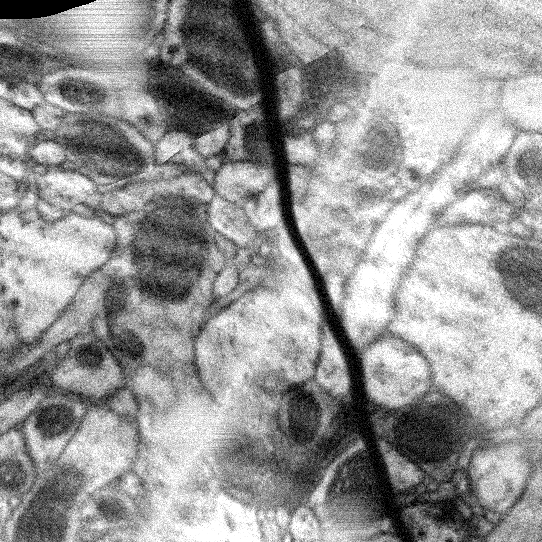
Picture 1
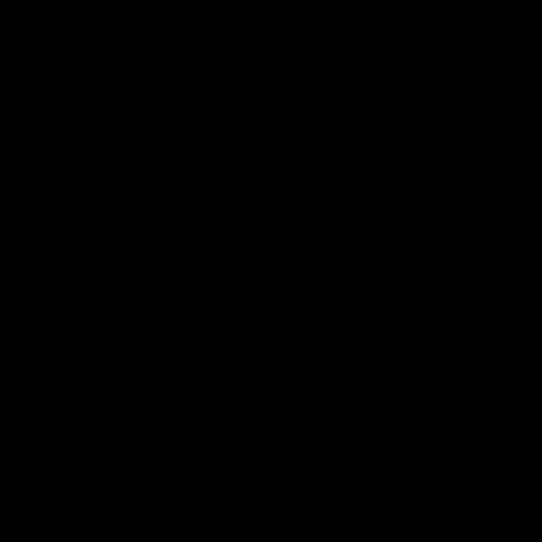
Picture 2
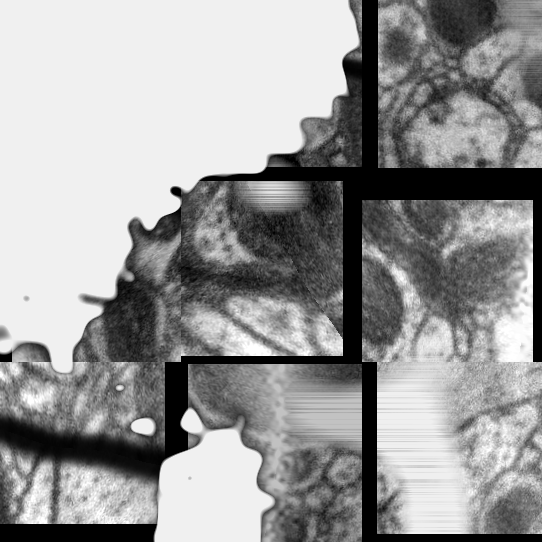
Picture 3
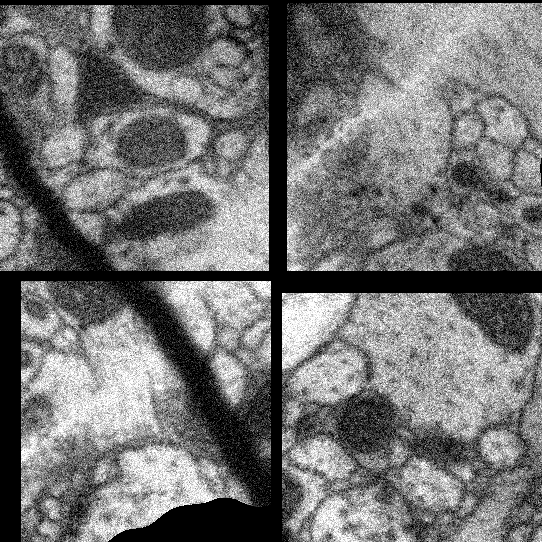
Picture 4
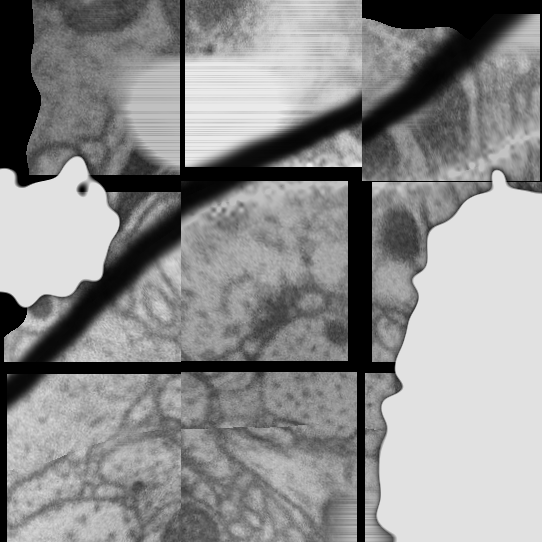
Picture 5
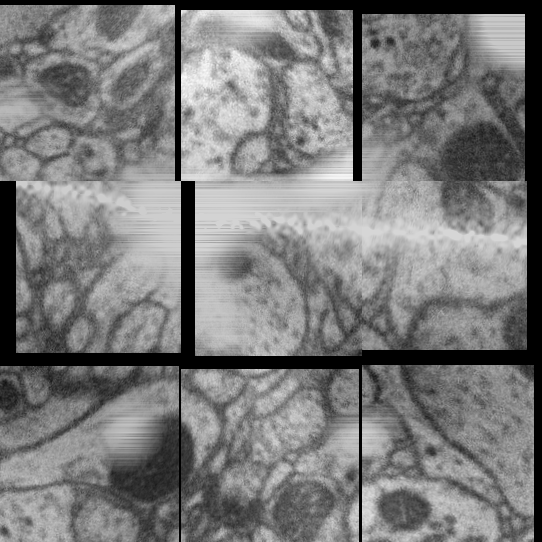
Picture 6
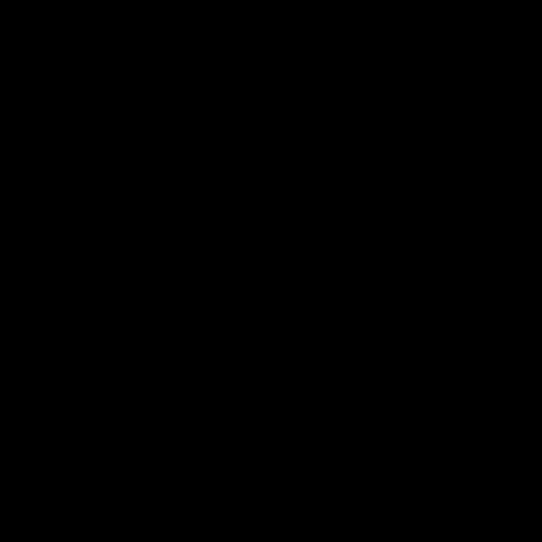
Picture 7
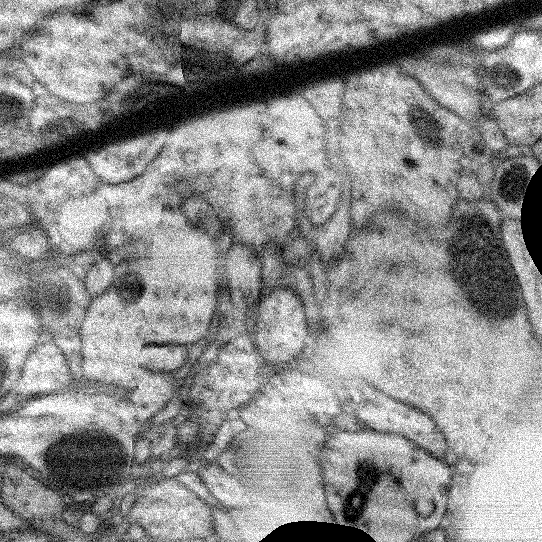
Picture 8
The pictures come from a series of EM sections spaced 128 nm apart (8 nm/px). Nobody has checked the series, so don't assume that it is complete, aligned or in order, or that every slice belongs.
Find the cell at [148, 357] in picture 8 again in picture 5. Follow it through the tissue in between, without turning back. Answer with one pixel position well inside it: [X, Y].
[276, 435]

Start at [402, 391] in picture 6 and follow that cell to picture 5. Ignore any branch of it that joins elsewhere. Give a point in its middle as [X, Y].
[62, 482]

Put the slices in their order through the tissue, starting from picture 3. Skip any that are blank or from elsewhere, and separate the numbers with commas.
3, 1, 4, 5, 8, 6

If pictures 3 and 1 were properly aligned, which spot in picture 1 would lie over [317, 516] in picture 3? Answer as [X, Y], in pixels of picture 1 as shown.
[45, 122]

